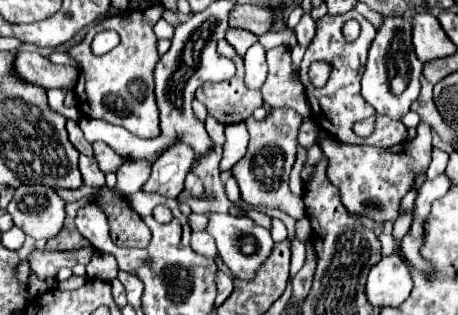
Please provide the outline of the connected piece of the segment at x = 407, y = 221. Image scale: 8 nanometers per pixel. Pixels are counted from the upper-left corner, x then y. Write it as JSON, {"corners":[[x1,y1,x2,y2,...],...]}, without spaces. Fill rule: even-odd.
{"corners":[[409,211,407,215,397,217,395,227,393,227,393,241,395,241,395,243,399,243,399,241,403,239,403,235,407,233,407,227,409,227,409,225,411,225,411,211]]}

